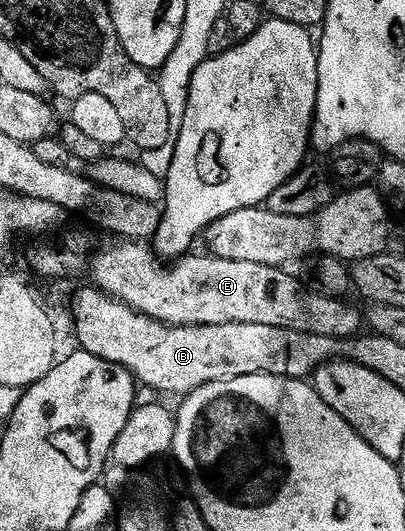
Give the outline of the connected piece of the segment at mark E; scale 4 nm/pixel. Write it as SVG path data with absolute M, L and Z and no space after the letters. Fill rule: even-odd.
M115 241L112 247L94 252L89 263L90 282L107 295L121 301L126 307L140 311L145 317L168 323L170 327L196 327L197 325L273 325L293 329L301 333L313 333L317 337L354 339L364 330L365 315L362 310L350 307L350 302L318 295L303 286L281 267L253 265L253 261L225 261L216 255L188 253L170 265L161 265L154 250L143 241Z

